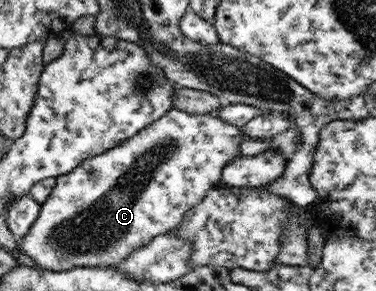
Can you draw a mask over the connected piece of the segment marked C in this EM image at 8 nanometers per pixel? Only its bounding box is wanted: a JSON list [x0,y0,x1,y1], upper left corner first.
[16,108,244,272]

